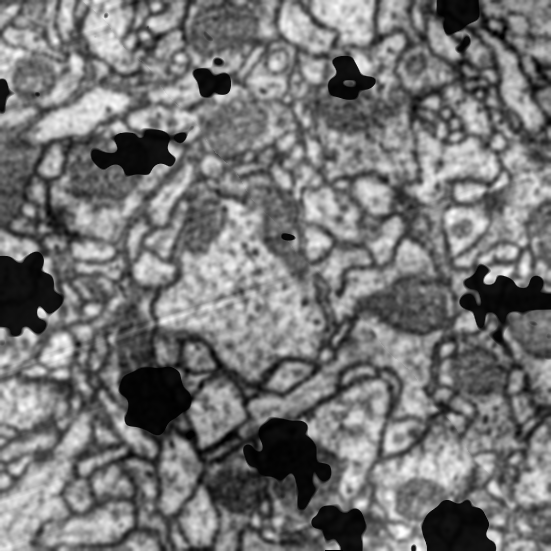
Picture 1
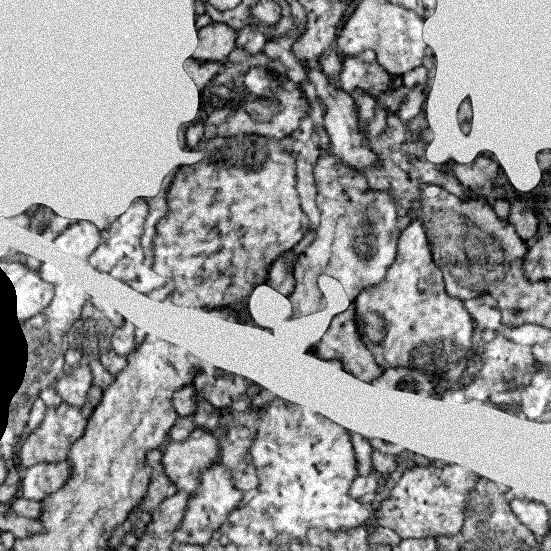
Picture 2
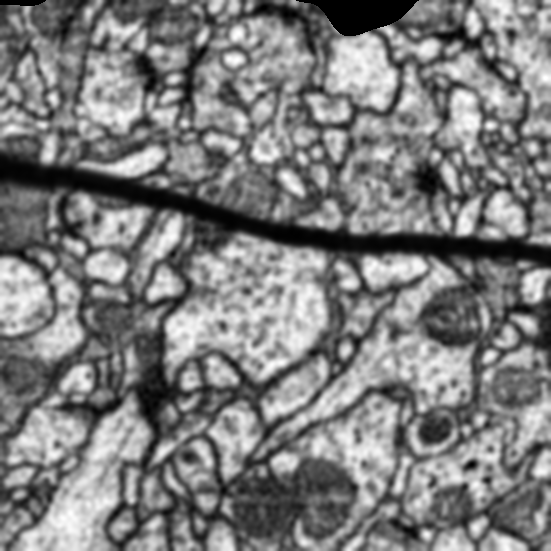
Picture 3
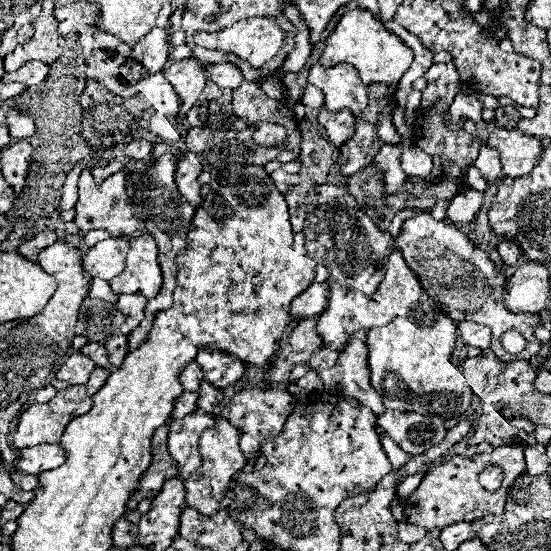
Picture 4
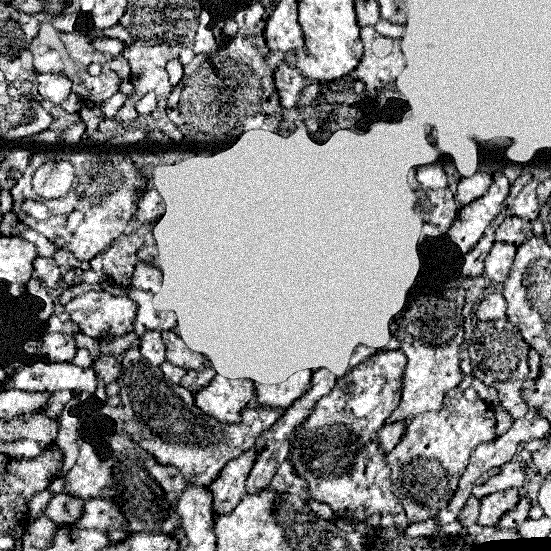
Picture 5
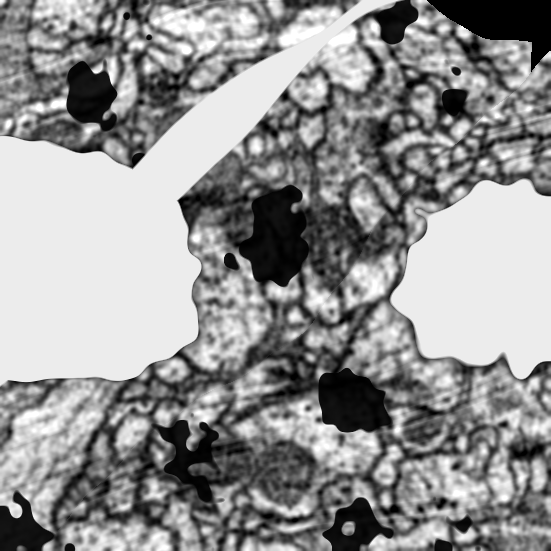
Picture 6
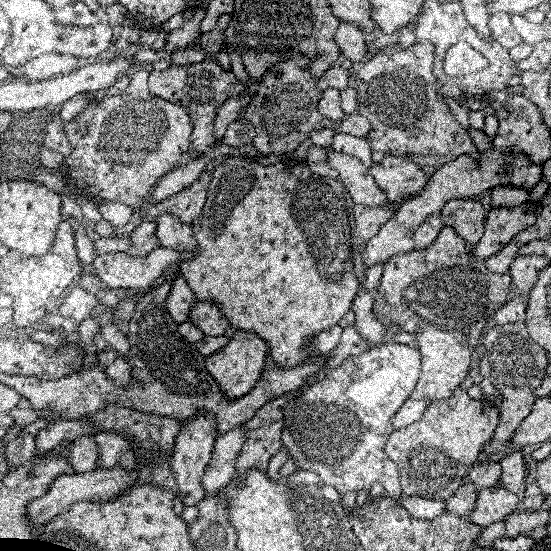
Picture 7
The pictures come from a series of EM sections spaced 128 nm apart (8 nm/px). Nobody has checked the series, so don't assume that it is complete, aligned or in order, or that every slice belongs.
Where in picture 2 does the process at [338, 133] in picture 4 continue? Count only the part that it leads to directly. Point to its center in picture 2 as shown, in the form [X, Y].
[366, 104]

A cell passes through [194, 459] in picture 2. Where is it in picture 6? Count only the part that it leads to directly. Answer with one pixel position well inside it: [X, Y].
[132, 436]

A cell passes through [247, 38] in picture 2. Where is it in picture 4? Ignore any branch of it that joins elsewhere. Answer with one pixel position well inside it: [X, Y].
[229, 77]

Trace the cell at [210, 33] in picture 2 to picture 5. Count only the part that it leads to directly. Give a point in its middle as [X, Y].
[94, 216]

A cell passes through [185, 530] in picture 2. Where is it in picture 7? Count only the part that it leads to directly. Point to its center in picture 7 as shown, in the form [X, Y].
[237, 368]

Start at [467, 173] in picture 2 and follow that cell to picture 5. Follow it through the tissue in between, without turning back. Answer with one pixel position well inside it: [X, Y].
[471, 221]

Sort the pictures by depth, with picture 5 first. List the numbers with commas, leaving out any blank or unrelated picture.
5, 7, 1, 3, 6, 4, 2

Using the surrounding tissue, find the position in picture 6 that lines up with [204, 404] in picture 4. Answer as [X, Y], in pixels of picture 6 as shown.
[158, 397]

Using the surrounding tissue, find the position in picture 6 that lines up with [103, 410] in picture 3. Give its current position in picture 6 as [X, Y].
[43, 392]

